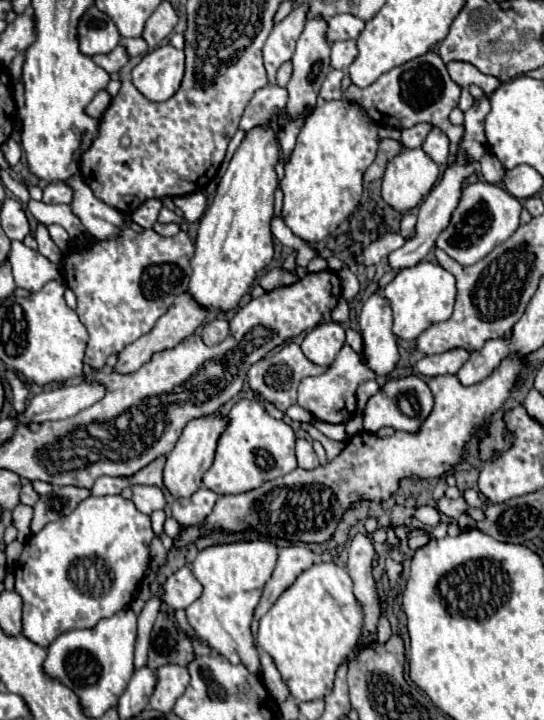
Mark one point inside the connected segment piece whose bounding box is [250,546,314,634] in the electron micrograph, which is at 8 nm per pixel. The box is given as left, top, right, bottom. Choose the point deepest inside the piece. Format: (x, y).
(291, 561)

